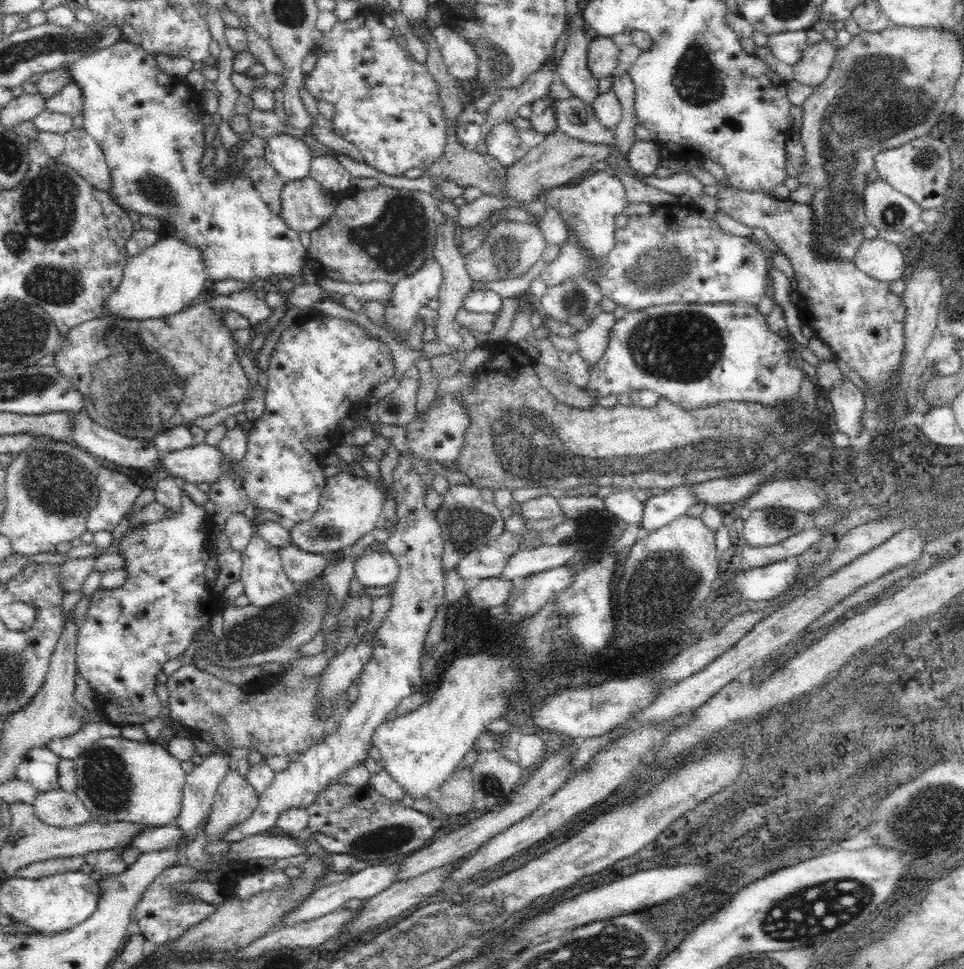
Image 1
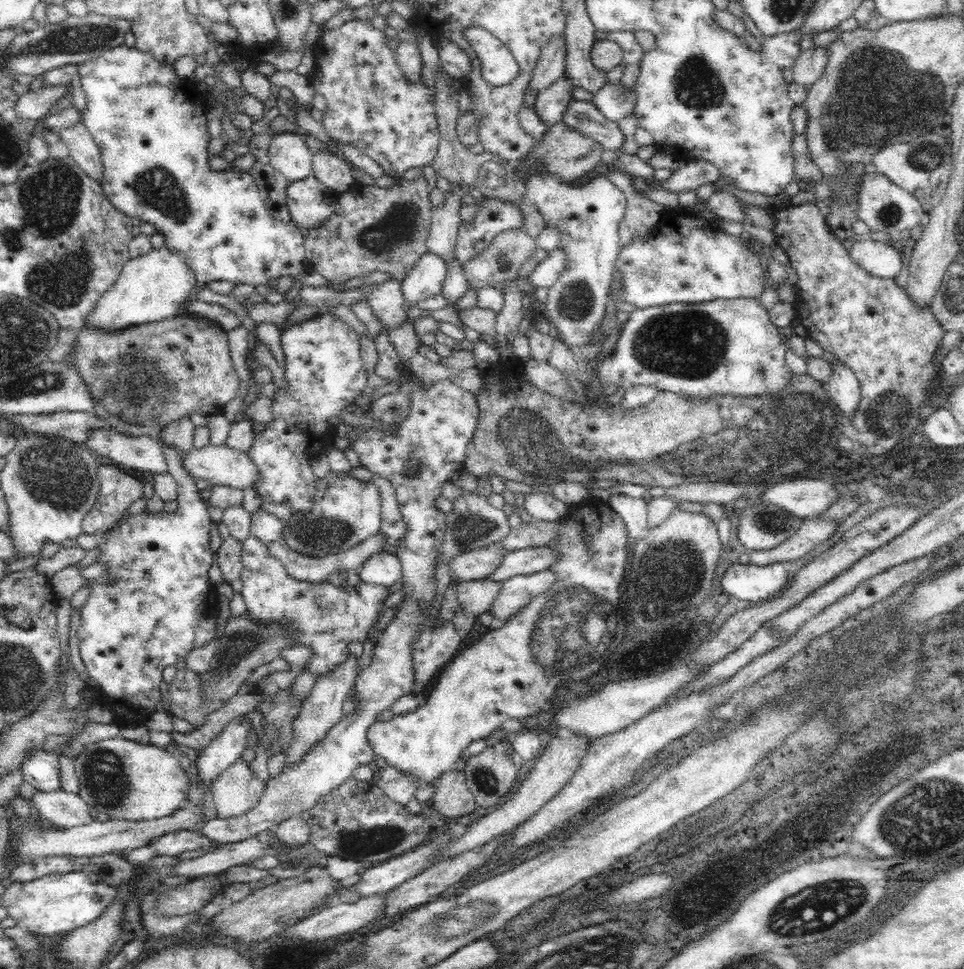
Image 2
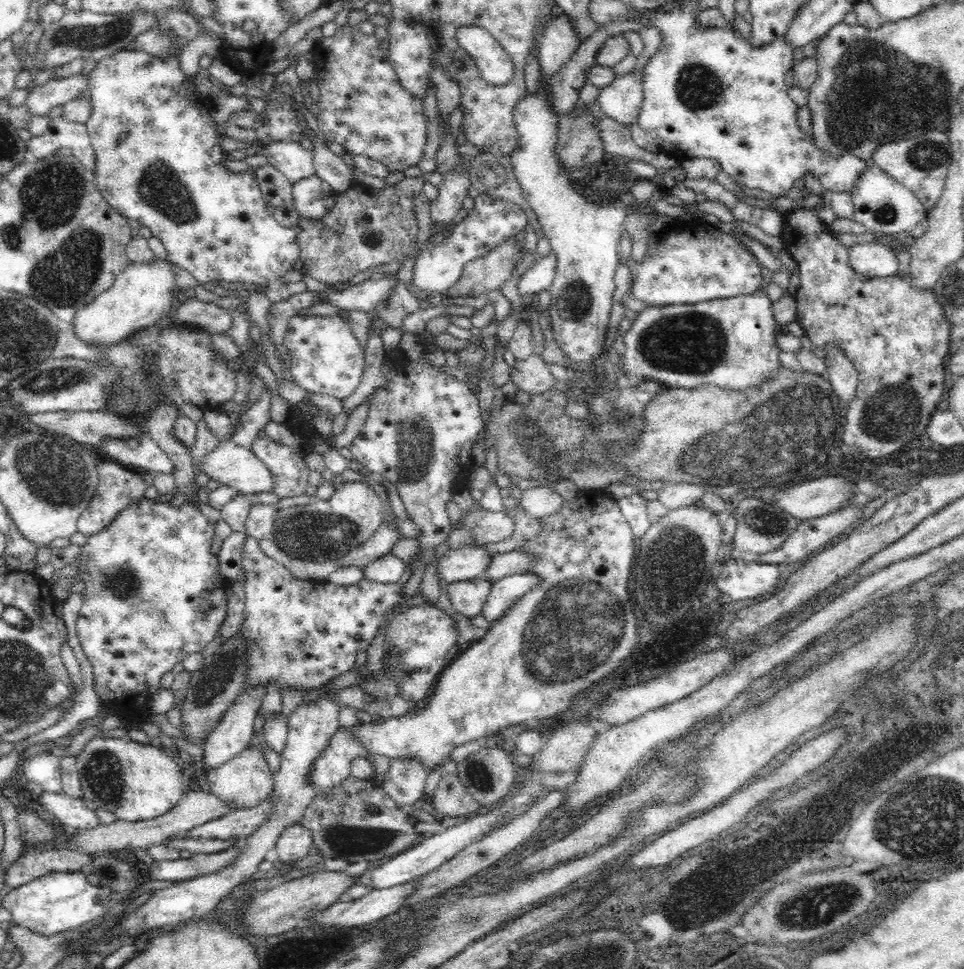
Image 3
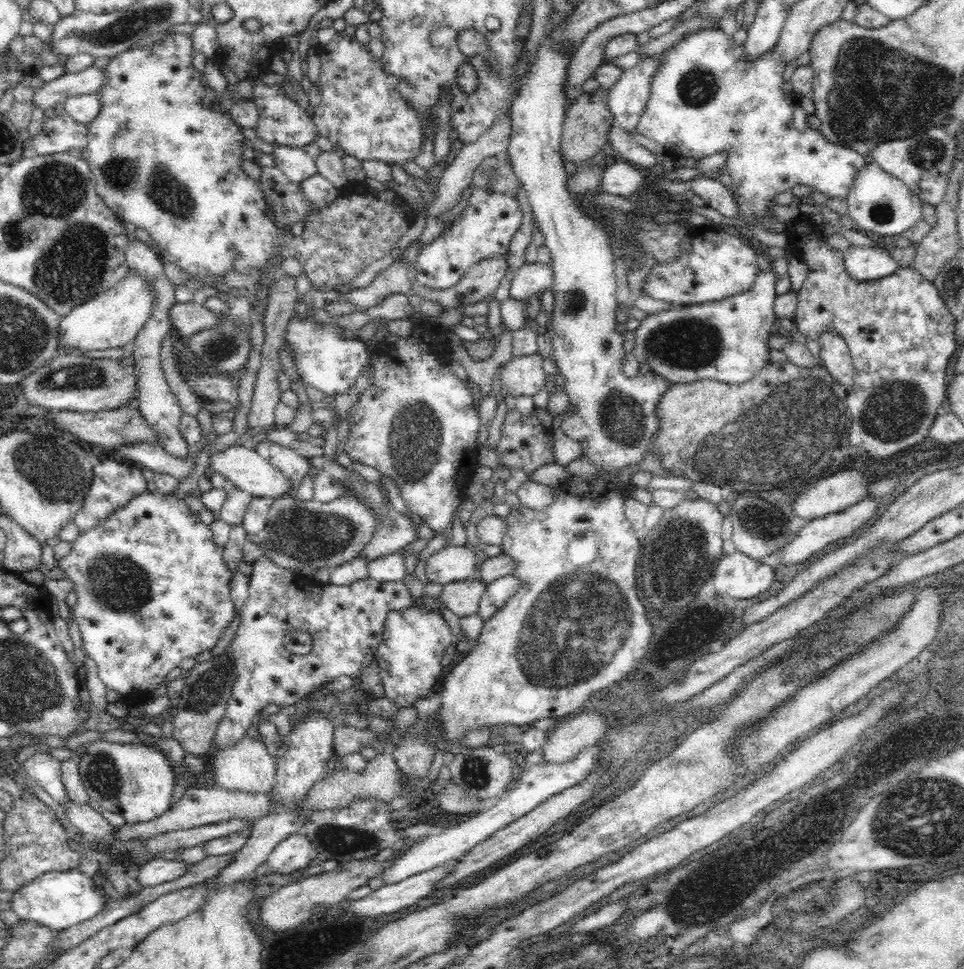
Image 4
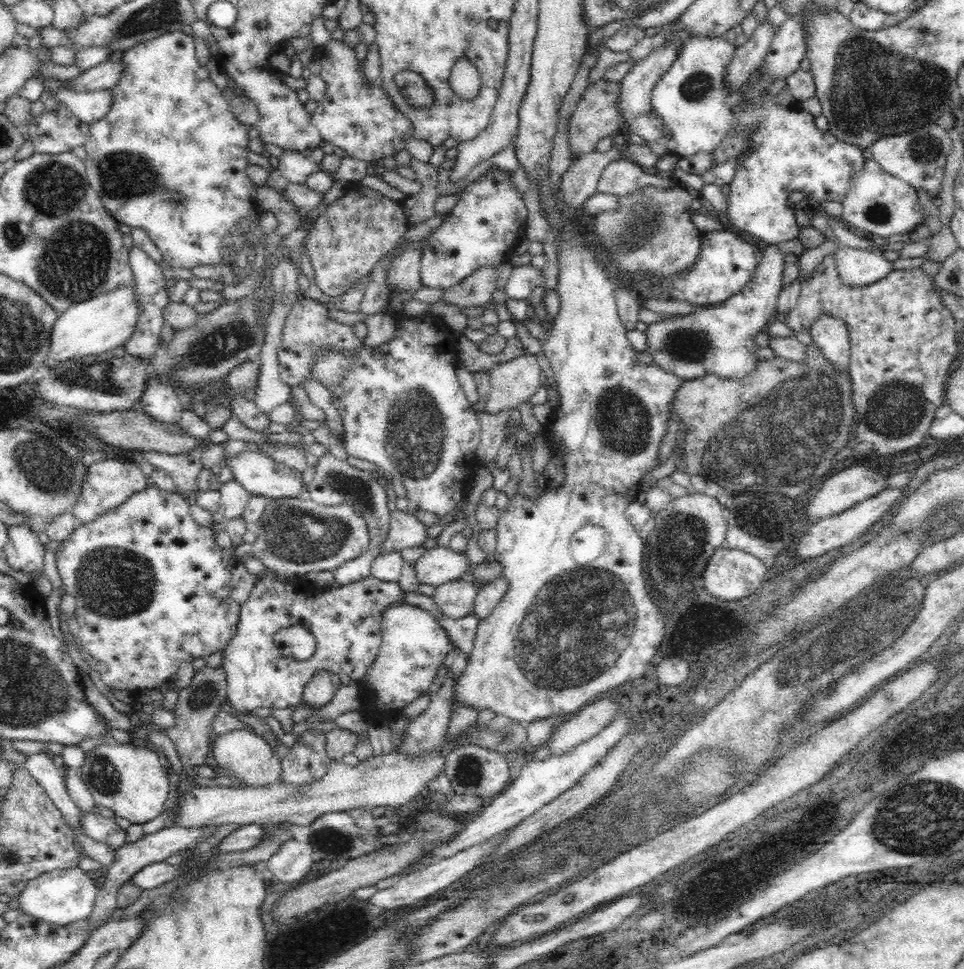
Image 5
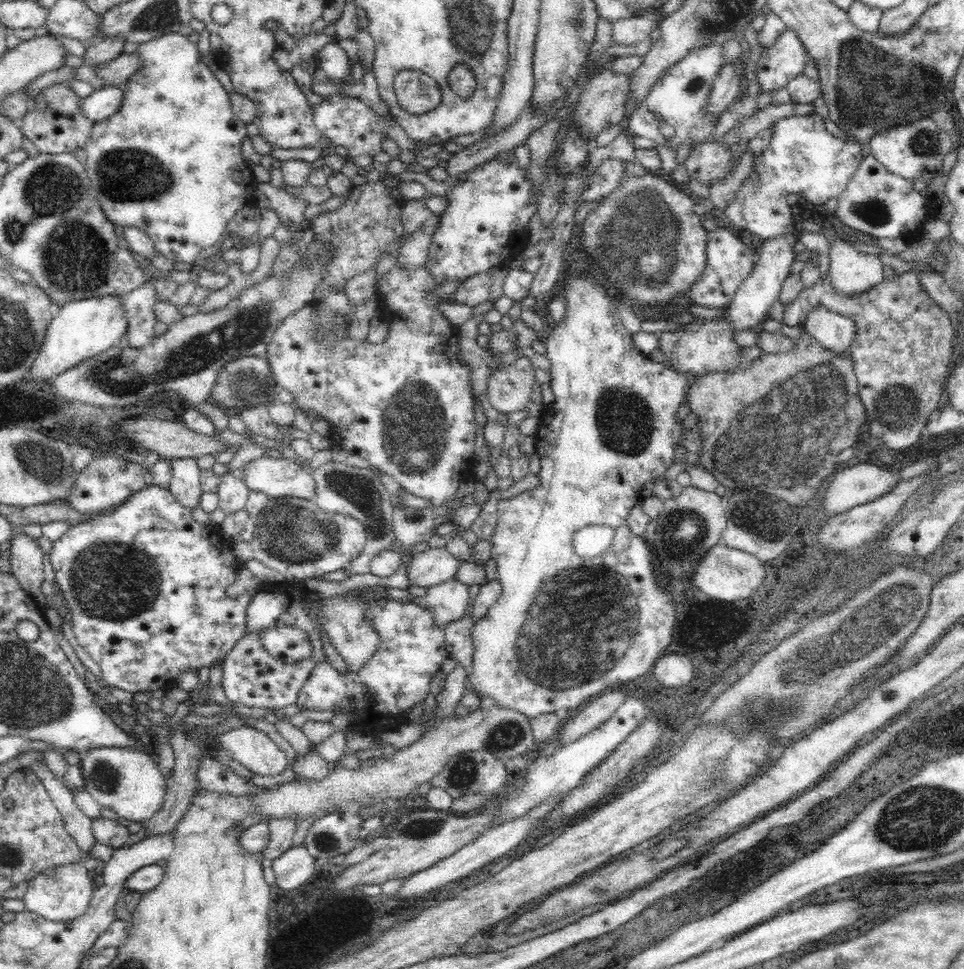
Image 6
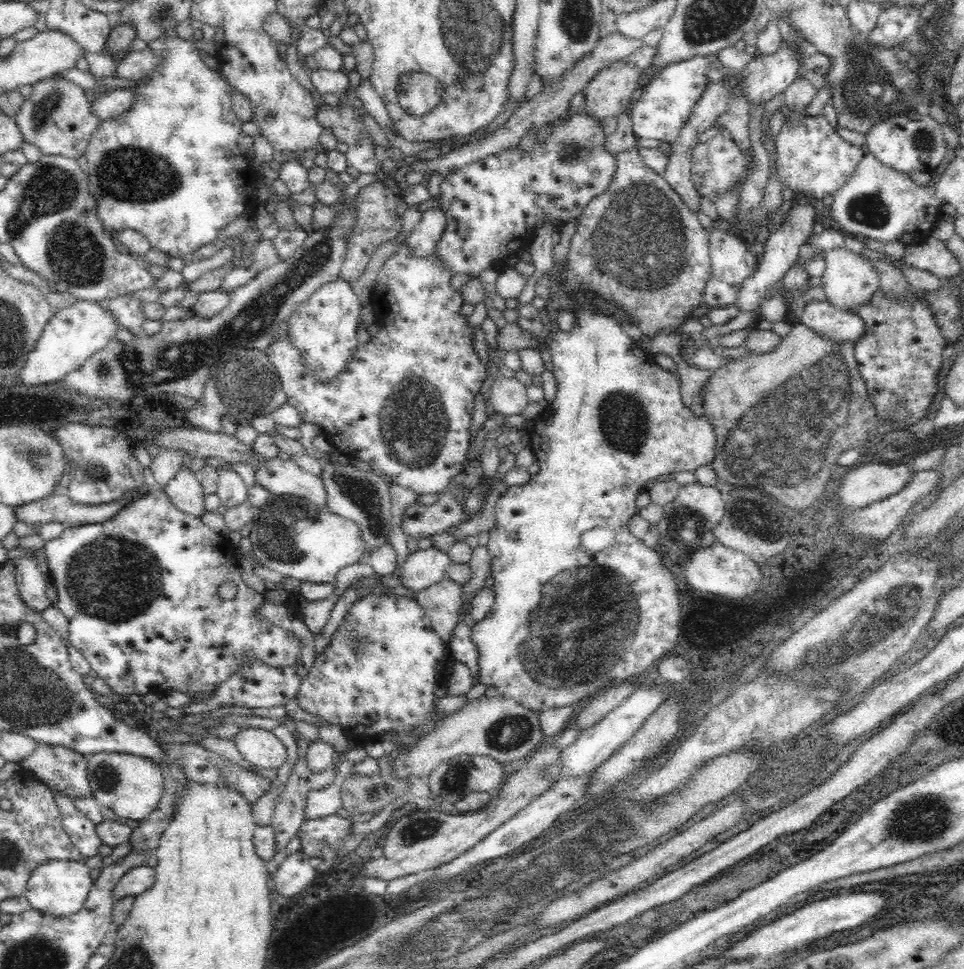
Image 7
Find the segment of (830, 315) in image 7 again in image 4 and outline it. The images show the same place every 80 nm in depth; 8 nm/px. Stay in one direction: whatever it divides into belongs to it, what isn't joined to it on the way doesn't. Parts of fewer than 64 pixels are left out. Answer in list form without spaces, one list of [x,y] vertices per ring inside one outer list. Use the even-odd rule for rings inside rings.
[[[824,332],[818,343],[823,366],[836,383],[844,386],[848,394],[854,386],[855,370],[845,341],[833,332]]]

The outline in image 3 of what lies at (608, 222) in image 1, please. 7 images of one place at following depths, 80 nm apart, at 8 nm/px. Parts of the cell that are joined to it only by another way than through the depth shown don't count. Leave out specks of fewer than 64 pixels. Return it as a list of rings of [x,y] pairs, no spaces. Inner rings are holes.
[[[542,81],[542,88],[538,94],[525,93],[524,98],[515,104],[513,117],[516,121],[519,145],[509,156],[513,162],[513,171],[524,193],[524,198],[532,206],[541,224],[543,234],[550,241],[551,248],[557,258],[556,274],[548,289],[551,298],[546,310],[550,321],[550,338],[562,348],[564,354],[574,363],[569,373],[590,367],[594,358],[600,356],[605,341],[610,308],[612,308],[612,294],[614,294],[614,271],[619,264],[618,243],[622,234],[622,223],[627,212],[627,197],[614,194],[601,197],[599,200],[588,200],[571,185],[570,176],[560,165],[558,157],[554,155],[554,146],[558,140],[559,116],[550,109],[548,101],[544,99],[546,81]]]

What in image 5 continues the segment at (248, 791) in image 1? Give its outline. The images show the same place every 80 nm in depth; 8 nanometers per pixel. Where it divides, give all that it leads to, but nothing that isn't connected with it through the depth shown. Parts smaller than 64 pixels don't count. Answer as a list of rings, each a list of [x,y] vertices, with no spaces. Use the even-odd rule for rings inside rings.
[[[233,730],[226,731],[224,734],[217,735],[212,740],[212,749],[210,750],[210,762],[213,767],[220,766],[223,770],[221,777],[227,777],[231,782],[238,781],[239,786],[242,787],[265,787],[279,782],[280,776],[280,757],[274,754],[270,749],[271,747],[256,733],[249,732],[248,730]]]

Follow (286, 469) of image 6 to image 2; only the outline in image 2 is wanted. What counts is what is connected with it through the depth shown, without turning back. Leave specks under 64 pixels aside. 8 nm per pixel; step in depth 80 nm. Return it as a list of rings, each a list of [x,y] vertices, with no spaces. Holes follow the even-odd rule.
[[[208,445],[182,451],[181,464],[195,481],[203,479],[210,485],[227,485],[236,489],[251,488],[260,481],[257,467],[247,452],[228,449],[226,445]]]

